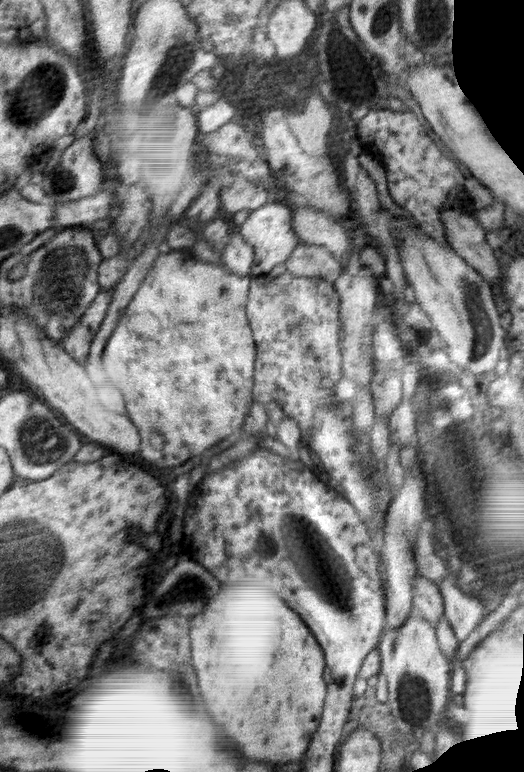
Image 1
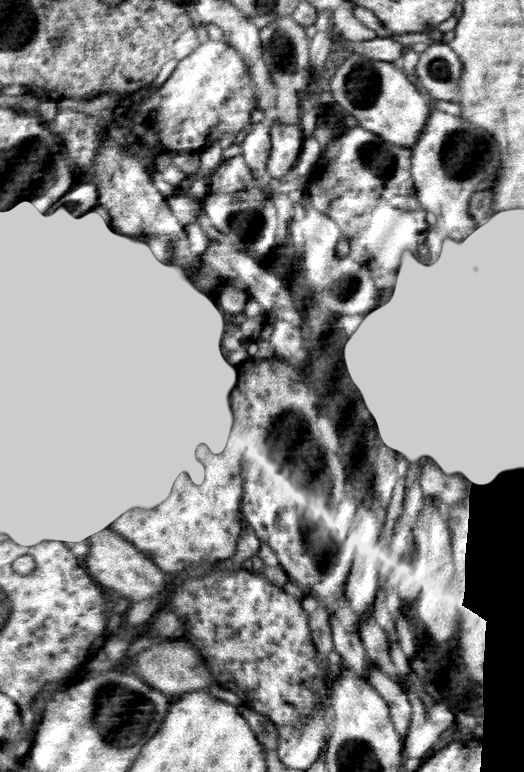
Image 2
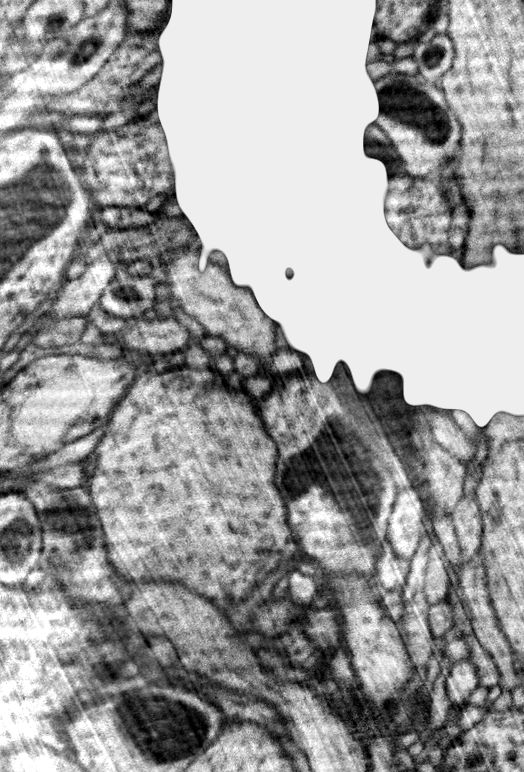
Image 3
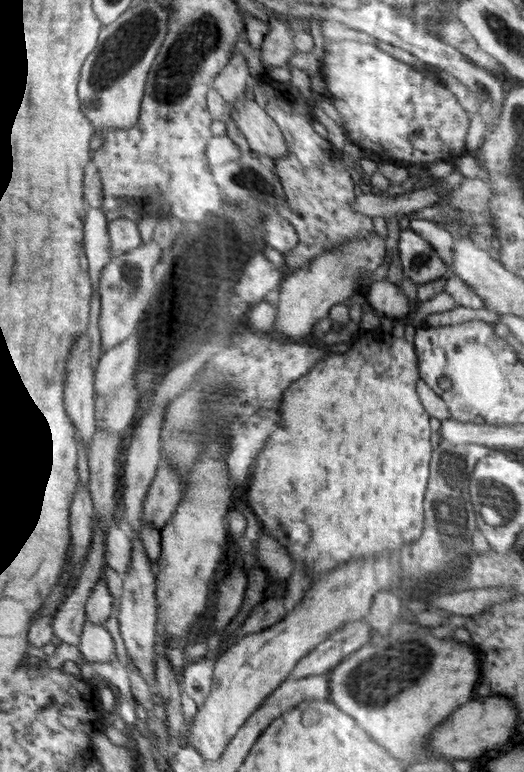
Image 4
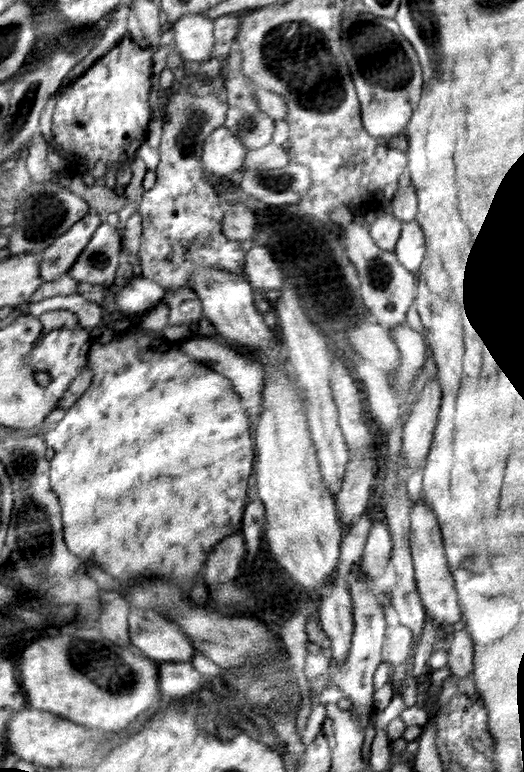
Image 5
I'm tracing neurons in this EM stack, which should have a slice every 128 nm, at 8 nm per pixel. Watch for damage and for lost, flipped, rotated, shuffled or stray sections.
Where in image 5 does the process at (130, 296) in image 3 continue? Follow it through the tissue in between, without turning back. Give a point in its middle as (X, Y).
(100, 262)

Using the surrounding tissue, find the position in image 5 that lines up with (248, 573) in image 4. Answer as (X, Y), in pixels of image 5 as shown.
(246, 559)

